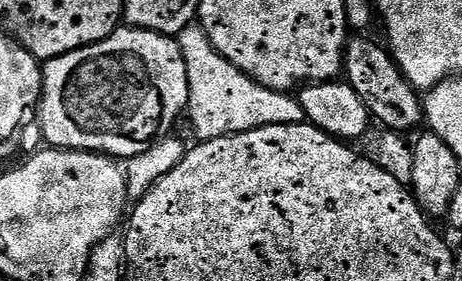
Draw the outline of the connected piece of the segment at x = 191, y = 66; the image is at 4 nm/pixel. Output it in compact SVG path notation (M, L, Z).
M189 26L178 34L182 58L186 62L186 78L188 79L188 107L187 119L192 119L196 127L196 140L203 142L233 136L239 132L249 132L262 126L274 126L275 124L302 124L305 123L304 111L299 99L293 98L286 92L275 92L258 82L254 82L238 66L234 66L208 40L207 34L199 26Z

